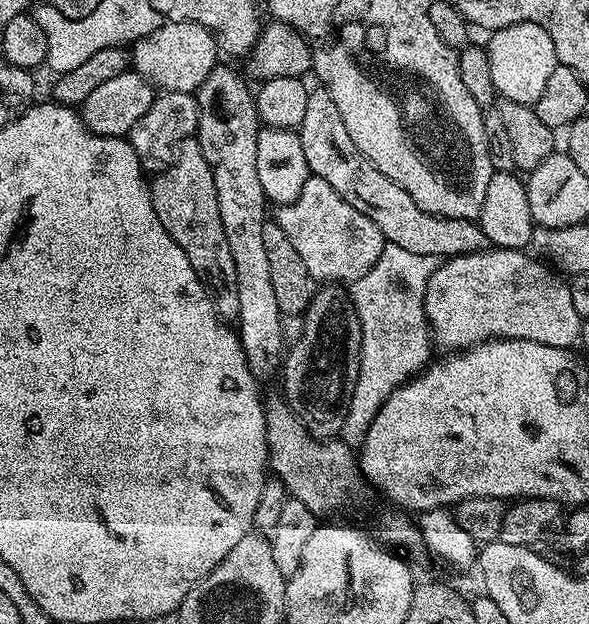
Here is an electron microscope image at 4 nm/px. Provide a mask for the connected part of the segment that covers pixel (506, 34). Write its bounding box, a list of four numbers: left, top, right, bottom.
[485,21,559,107]

